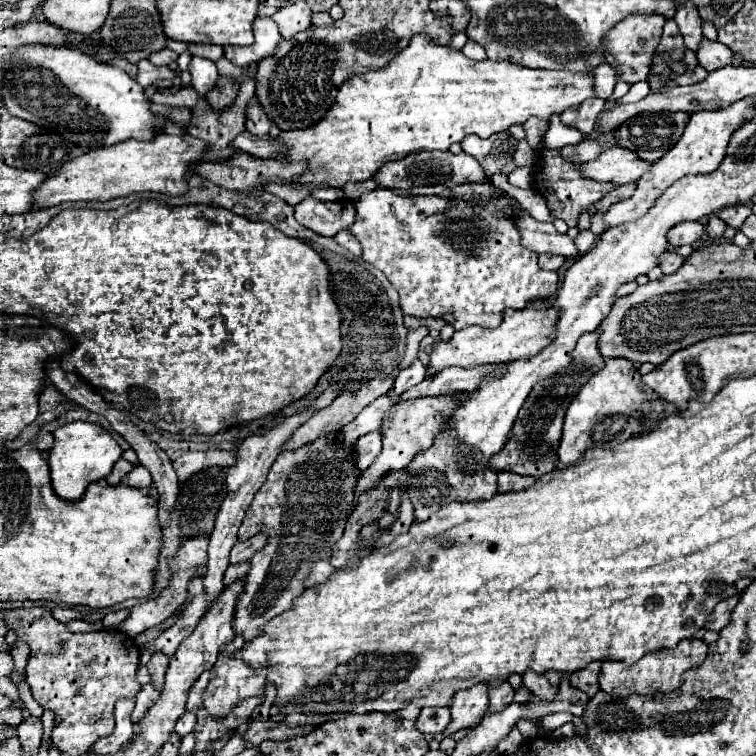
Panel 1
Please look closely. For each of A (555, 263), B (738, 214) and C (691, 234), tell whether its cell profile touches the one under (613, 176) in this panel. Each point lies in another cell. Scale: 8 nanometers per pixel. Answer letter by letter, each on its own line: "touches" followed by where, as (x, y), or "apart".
A: apart
B: apart
C: apart

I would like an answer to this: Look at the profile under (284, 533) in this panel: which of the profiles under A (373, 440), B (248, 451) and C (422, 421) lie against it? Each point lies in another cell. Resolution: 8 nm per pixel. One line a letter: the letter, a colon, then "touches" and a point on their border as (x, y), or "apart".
A: touches (356, 457)
B: touches (257, 491)
C: touches (357, 484)

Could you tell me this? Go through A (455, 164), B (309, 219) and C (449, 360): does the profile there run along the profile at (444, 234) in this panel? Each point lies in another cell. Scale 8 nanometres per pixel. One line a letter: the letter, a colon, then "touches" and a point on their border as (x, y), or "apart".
A: touches (427, 195)
B: touches (355, 215)
C: touches (503, 316)

